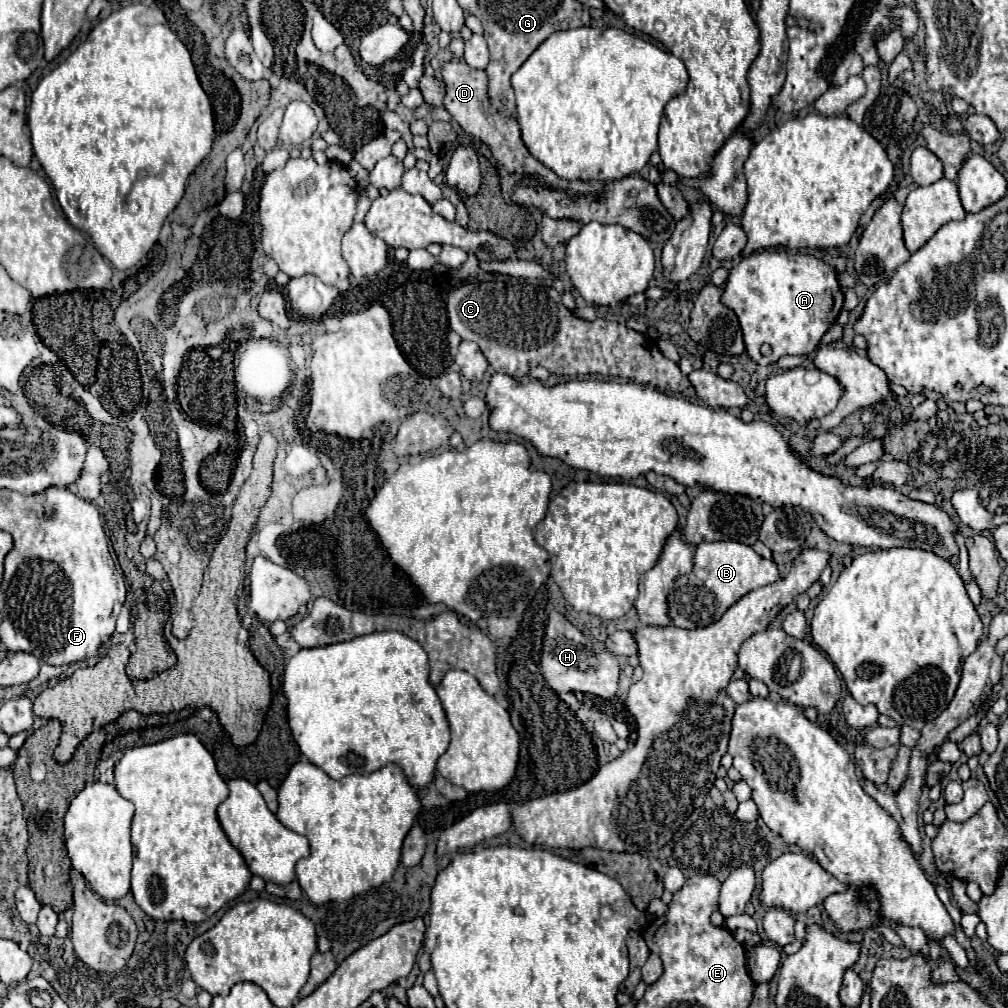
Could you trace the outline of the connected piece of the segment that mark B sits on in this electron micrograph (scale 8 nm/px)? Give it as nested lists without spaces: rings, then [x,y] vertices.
[[[702,542],[696,546],[694,552],[694,568],[690,574],[680,576],[672,588],[672,592],[668,594],[668,616],[672,620],[672,626],[678,628],[704,628],[714,624],[716,620],[722,618],[722,614],[736,604],[742,596],[746,596],[748,592],[762,588],[766,584],[772,584],[780,578],[778,568],[772,560],[762,558],[760,554],[756,554],[752,550],[752,546],[748,544],[740,544],[740,542]]]

